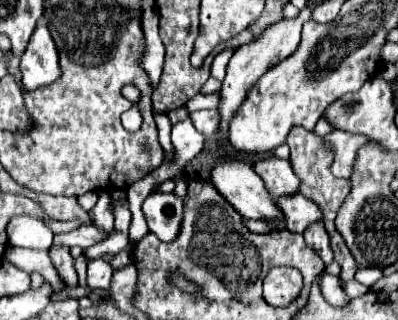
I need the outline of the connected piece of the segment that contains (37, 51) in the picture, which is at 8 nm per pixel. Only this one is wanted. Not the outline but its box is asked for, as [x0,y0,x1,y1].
[20,26,60,90]

